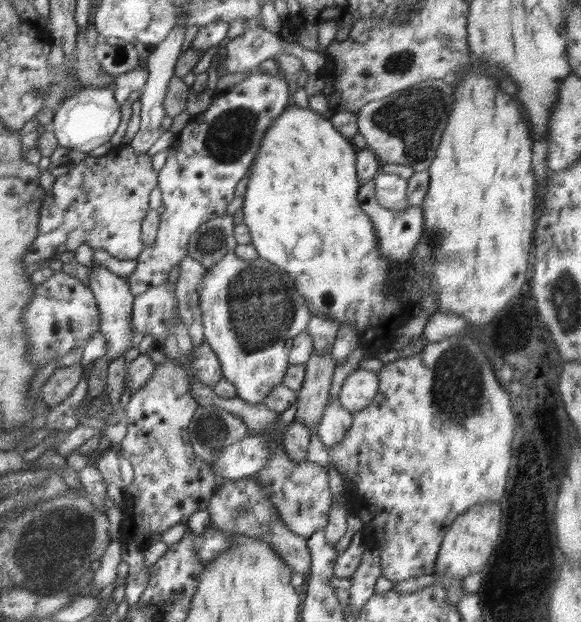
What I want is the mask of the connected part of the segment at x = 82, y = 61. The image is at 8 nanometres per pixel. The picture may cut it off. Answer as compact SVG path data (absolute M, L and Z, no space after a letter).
M81 29L77 34L76 48L75 48L75 66L78 72L78 82L82 87L104 87L108 86L114 80L112 74L104 72L98 60L96 60L91 46L86 42L86 34L88 31Z

